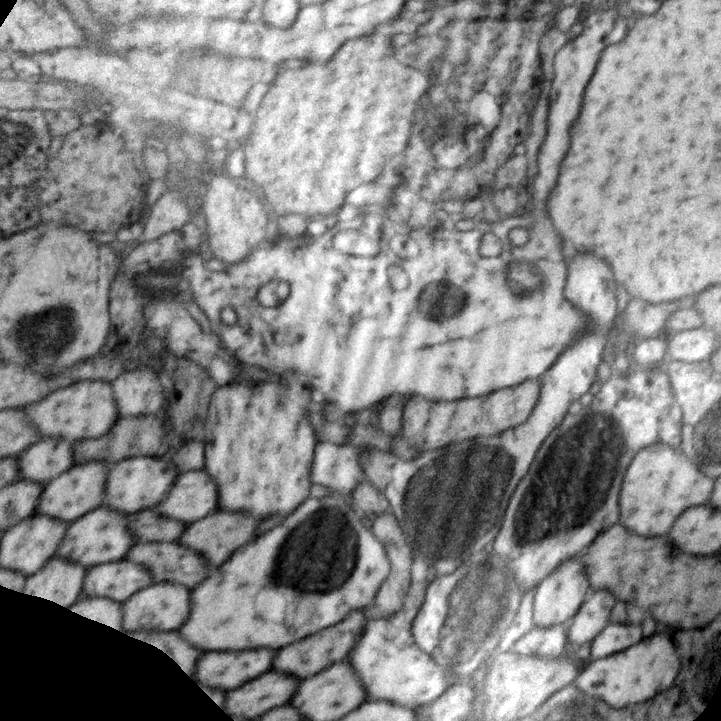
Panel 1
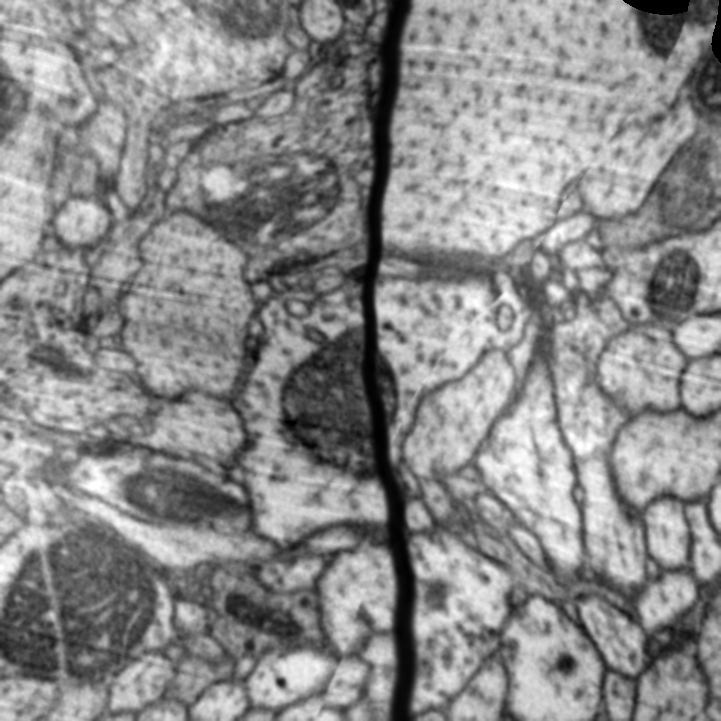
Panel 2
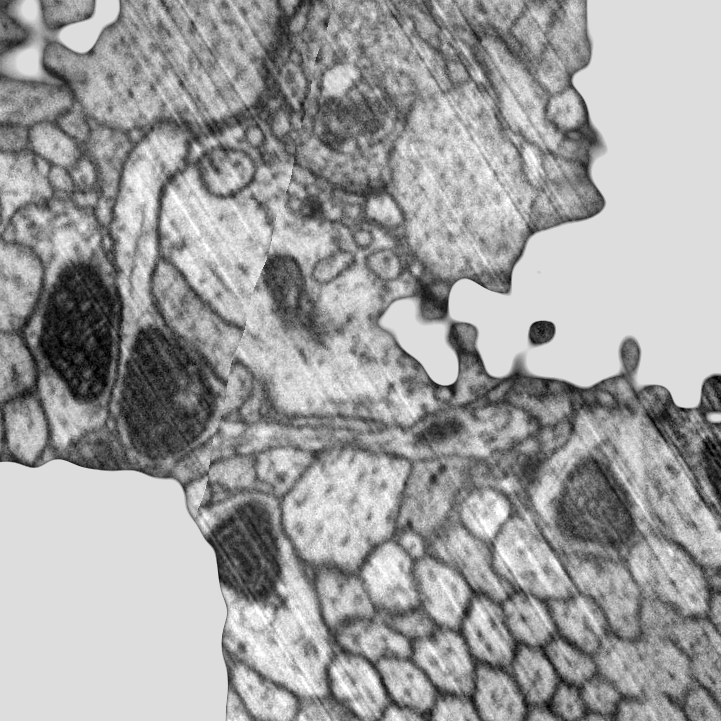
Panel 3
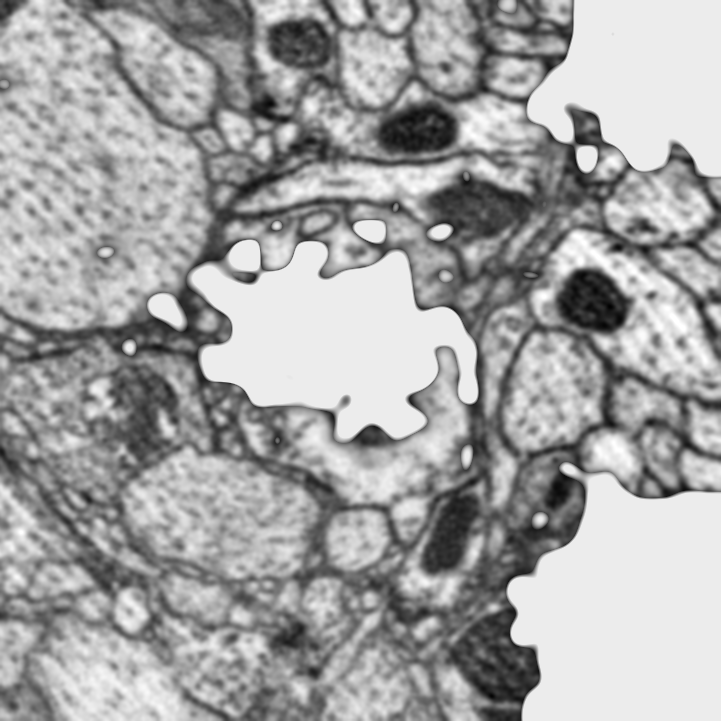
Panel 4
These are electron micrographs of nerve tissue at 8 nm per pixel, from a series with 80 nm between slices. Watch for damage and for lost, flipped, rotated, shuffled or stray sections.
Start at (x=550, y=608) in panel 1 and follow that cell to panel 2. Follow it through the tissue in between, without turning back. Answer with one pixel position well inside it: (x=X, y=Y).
(x=668, y=530)

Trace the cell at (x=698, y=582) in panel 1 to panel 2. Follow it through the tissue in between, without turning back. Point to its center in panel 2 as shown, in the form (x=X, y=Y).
(x=677, y=454)

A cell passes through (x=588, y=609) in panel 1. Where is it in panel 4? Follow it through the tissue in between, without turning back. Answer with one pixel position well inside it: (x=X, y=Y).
(x=534, y=44)

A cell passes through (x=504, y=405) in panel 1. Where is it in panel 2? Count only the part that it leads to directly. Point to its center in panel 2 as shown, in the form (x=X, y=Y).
(x=450, y=423)

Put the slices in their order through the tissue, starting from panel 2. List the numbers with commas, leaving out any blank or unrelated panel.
2, 4, 3, 1

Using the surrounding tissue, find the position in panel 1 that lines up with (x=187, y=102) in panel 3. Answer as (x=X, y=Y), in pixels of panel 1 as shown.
(x=590, y=241)

